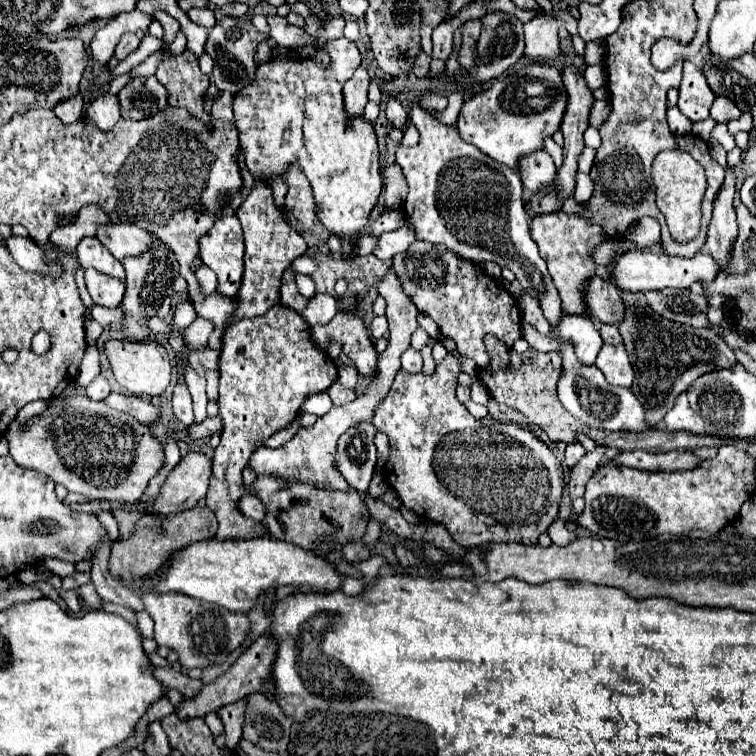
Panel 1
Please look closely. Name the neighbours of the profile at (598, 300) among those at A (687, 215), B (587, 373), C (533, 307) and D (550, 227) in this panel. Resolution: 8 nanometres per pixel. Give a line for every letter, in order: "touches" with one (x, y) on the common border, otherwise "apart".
A: apart
B: apart
C: apart
D: touches (585, 296)

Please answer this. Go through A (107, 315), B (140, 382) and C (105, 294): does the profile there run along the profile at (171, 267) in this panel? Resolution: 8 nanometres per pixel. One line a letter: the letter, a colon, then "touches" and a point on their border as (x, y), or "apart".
A: touches (121, 314)
B: touches (136, 341)
C: touches (123, 292)

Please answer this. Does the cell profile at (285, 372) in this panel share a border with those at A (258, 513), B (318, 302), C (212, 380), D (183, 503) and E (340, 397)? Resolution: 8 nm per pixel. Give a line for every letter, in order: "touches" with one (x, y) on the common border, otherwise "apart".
A: touches (244, 514)
B: touches (304, 319)
C: touches (218, 384)
D: touches (210, 478)
E: touches (331, 384)

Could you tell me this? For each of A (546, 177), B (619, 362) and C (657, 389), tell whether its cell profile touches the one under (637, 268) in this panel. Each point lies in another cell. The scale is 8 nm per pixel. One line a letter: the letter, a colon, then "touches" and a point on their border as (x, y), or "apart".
A: apart
B: apart
C: touches (632, 291)

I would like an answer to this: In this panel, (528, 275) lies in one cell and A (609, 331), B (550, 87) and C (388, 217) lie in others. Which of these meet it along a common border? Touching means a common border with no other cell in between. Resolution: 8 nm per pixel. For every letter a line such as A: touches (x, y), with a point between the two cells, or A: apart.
A: apart
B: touches (483, 153)
C: touches (404, 216)

